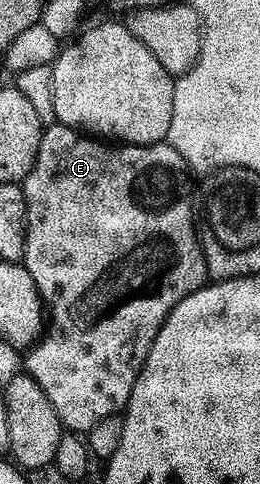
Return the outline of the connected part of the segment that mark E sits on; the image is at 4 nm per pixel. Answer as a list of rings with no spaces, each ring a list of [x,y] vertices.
[[[60,122],[46,127],[41,133],[39,154],[35,158],[35,166],[23,181],[27,198],[27,230],[25,231],[25,268],[41,295],[47,309],[47,331],[38,339],[35,346],[28,349],[29,357],[25,360],[24,371],[47,394],[51,406],[55,406],[55,414],[62,425],[70,433],[85,434],[95,422],[108,421],[124,409],[131,398],[131,390],[135,386],[135,378],[163,326],[163,322],[195,290],[204,288],[209,271],[205,265],[205,255],[201,249],[199,228],[195,223],[195,196],[193,200],[193,180],[189,161],[179,154],[167,142],[159,144],[123,144],[120,142],[102,142],[89,134],[79,134],[76,128],[68,128]]]

